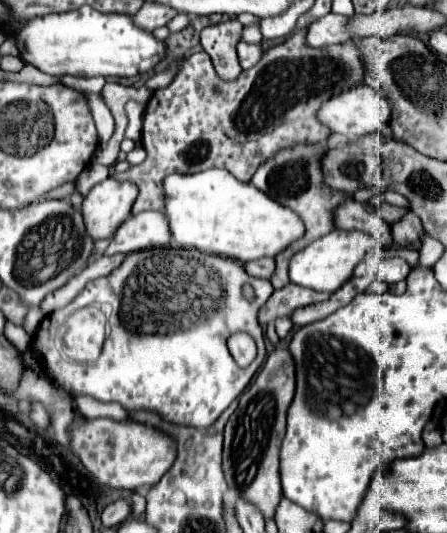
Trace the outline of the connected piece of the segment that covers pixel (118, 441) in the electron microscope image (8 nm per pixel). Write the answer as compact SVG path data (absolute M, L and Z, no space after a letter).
M97 418L97 420L83 420L75 422L71 428L71 446L73 452L79 456L83 466L91 472L91 476L101 484L109 486L115 490L135 490L139 486L153 486L159 482L159 478L165 474L165 470L171 468L171 462L175 460L175 450L171 448L171 438L165 434L157 432L155 428L137 424L137 422L113 422L107 418Z

